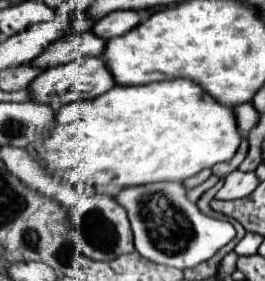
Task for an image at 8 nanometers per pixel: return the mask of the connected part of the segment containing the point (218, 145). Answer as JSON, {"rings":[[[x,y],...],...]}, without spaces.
{"rings":[[[171,79],[147,85],[115,85],[95,99],[63,105],[57,111],[55,127],[39,147],[39,155],[47,163],[47,169],[55,171],[71,185],[85,181],[93,187],[113,185],[123,189],[155,181],[183,181],[197,175],[201,169],[229,161],[239,143],[241,133],[231,107],[221,105],[189,79]]]}

